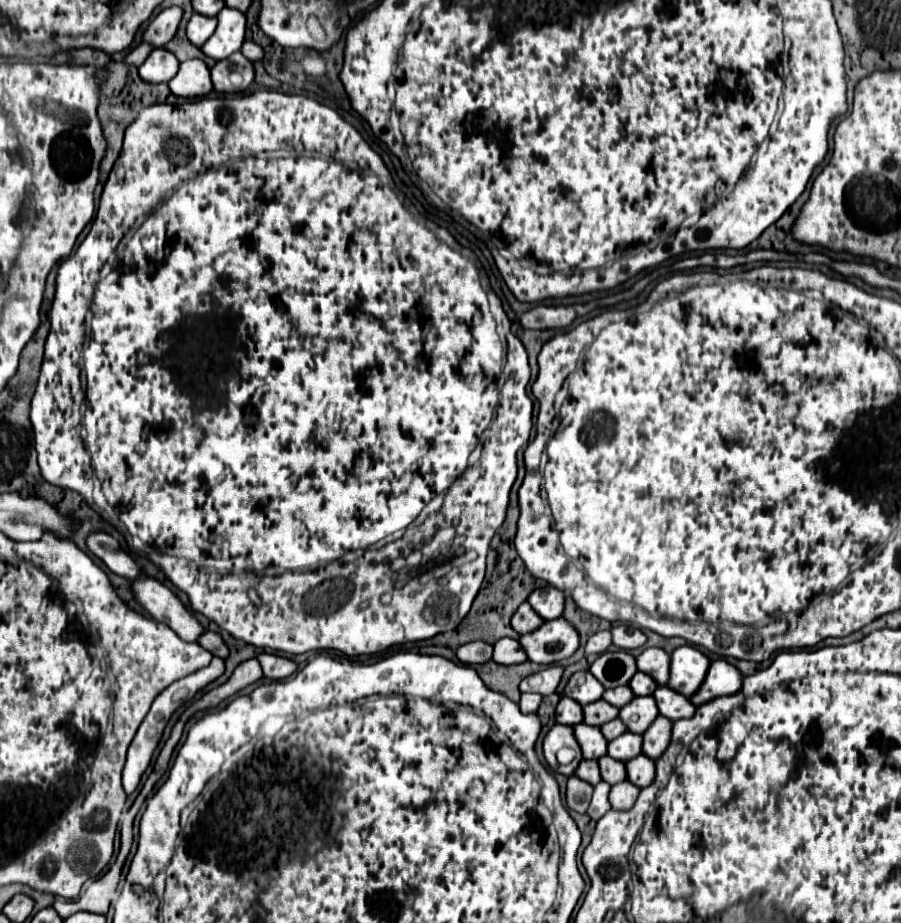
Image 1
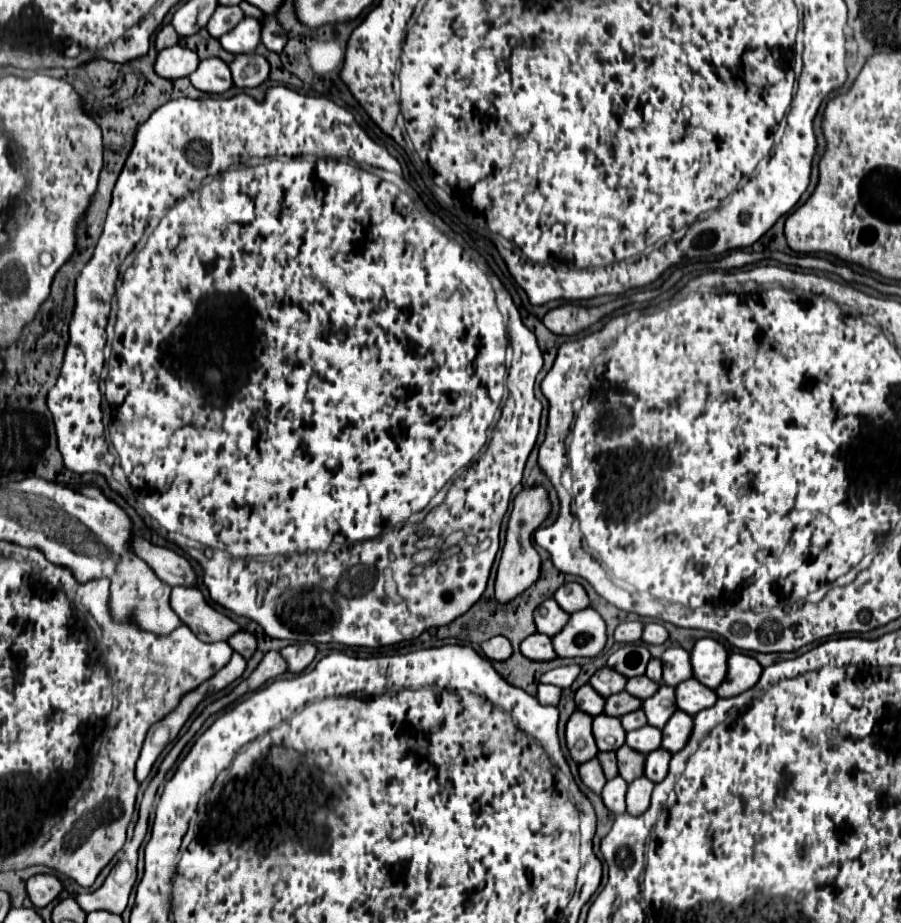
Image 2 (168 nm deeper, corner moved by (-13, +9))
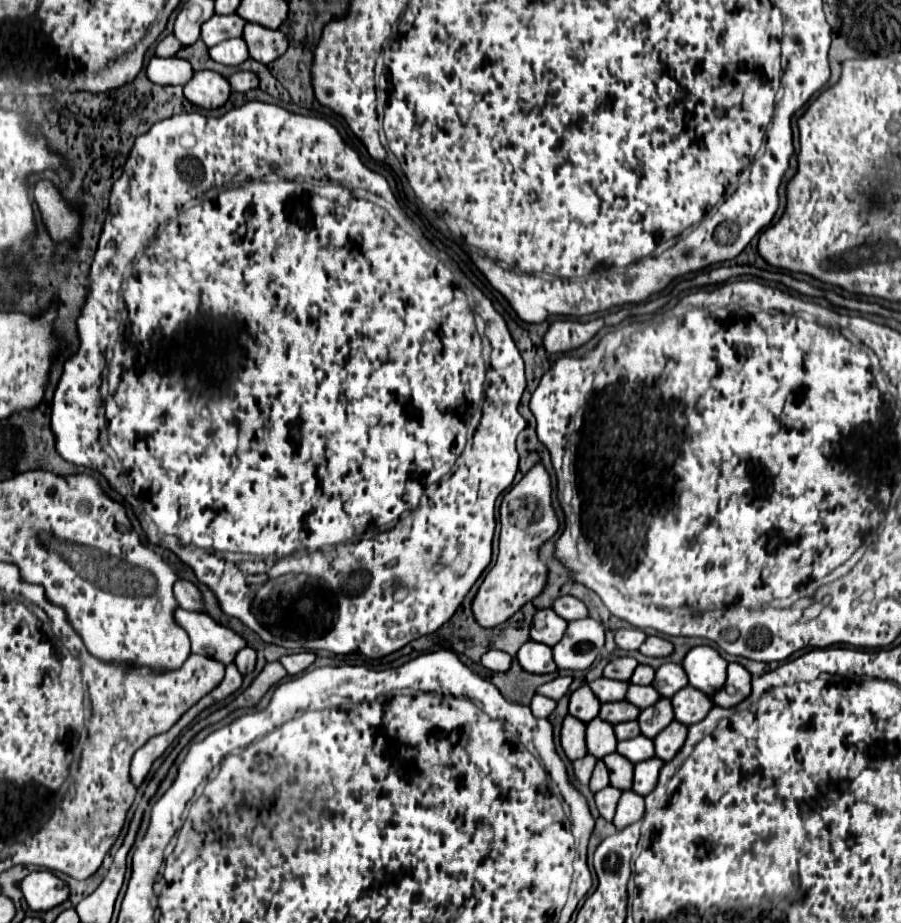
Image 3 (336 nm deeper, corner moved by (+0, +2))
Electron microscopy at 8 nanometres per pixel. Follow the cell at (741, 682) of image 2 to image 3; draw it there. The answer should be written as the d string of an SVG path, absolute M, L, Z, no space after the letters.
M729 664L727 668L727 680L723 684L723 688L719 692L715 692L711 696L711 700L717 706L735 706L741 700L745 700L745 696L751 692L751 676L749 672L741 666L741 664Z

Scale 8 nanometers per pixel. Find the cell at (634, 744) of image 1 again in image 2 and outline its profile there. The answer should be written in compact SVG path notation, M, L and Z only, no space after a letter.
M646 725L646 727L640 727L636 731L630 731L626 735L626 743L634 749L634 751L640 751L640 753L652 753L656 749L660 749L660 743L662 743L662 731L652 727L652 725Z

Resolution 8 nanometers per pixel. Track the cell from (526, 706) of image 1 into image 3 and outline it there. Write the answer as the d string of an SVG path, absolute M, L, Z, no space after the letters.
M541 694L533 696L533 700L531 700L531 712L533 712L535 718L547 718L553 710L555 710L555 700L551 700L547 696L541 696Z

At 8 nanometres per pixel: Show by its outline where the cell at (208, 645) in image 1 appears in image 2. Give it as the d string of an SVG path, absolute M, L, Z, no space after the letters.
M238 631L236 635L232 635L232 637L228 639L228 643L230 643L230 647L232 647L234 651L238 651L244 659L250 659L250 657L254 655L256 647L258 647L256 635L252 635L252 633L248 633L248 631Z

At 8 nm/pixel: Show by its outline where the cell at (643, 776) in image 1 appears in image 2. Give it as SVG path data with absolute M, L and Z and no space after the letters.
M656 749L656 751L648 753L648 757L646 757L646 777L652 783L660 783L666 777L670 757L672 757L672 753L666 751L666 749Z

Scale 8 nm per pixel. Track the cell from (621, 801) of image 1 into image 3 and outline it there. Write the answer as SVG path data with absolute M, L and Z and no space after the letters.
M625 790L617 804L617 814L613 818L613 824L617 826L617 830L623 830L625 826L637 822L643 816L643 812L645 812L643 796L635 794L633 790Z

